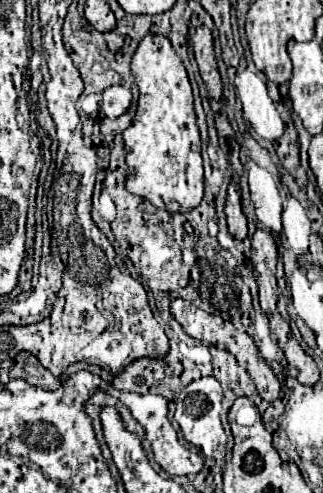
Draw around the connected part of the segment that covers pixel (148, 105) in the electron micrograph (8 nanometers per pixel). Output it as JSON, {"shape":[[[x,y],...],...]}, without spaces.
{"shape":[[[147,34],[141,40],[137,52],[133,54],[131,72],[139,88],[139,102],[133,126],[125,130],[123,140],[125,140],[127,164],[135,168],[137,174],[127,182],[127,190],[167,212],[187,212],[199,206],[203,200],[203,166],[201,166],[201,138],[197,128],[197,116],[193,110],[193,92],[185,66],[177,56],[177,52],[173,50],[167,36]]]}

